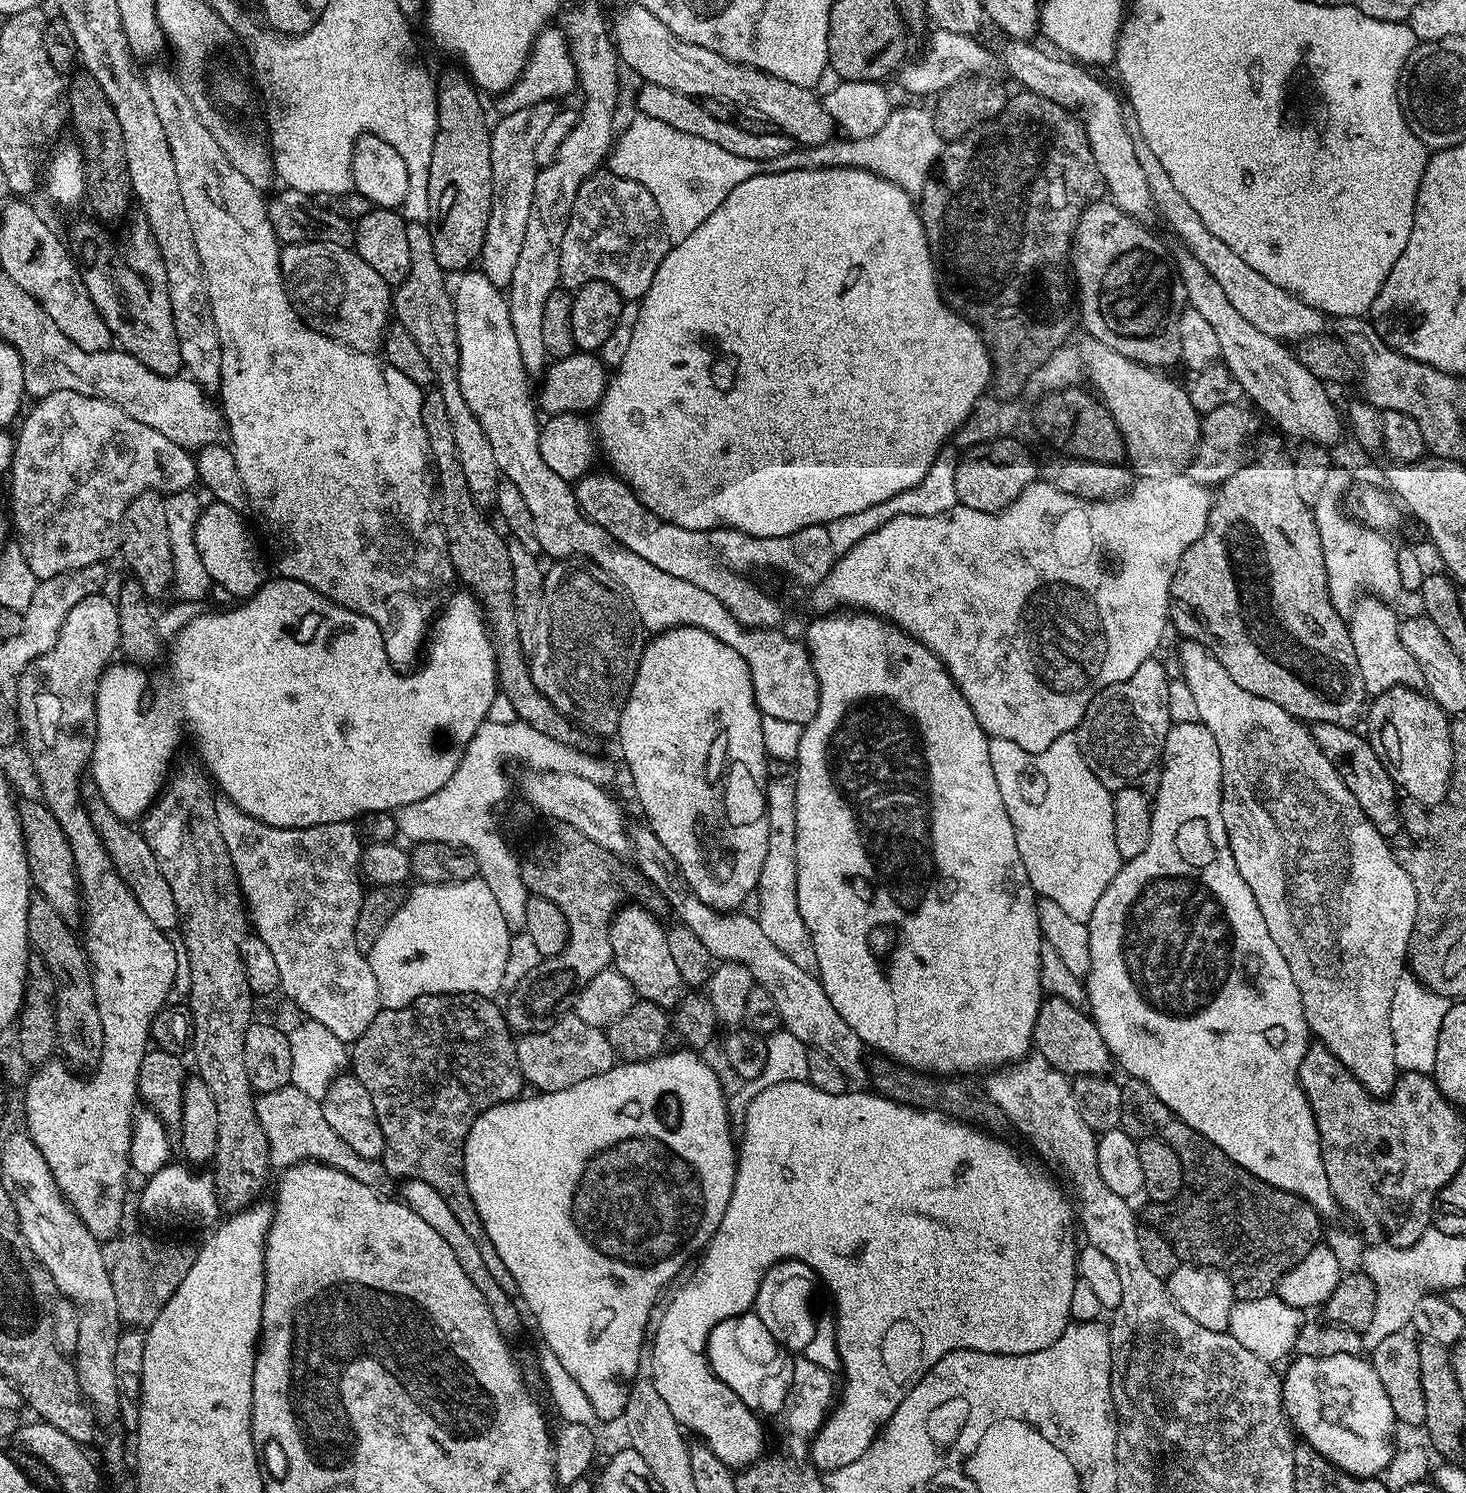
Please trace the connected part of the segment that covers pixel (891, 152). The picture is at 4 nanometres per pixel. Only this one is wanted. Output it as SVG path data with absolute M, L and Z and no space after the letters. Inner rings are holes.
M908 106L902 109L900 107L893 109L882 130L877 134L870 135L869 138L852 139L851 137L838 136L811 149L814 152L836 152L836 160L844 160L844 168L864 168L885 180L899 184L900 188L906 190L909 195L920 196L927 191L925 188L931 170L933 173L937 162L943 157L944 140L936 129L934 115L929 109L924 110L916 106Z

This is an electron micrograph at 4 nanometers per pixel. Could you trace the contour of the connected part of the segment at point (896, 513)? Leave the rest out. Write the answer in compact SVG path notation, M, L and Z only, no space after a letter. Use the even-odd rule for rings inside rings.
M945 446L936 455L930 470L926 470L926 478L918 482L910 490L904 490L902 494L894 494L894 498L886 498L886 502L878 502L878 506L870 506L866 510L858 510L858 514L848 514L846 518L838 518L834 522L826 525L830 534L830 544L838 554L850 551L858 542L862 542L868 534L874 534L878 526L886 526L892 518L898 518L904 514L918 514L919 516L929 516L939 512L948 512L958 504L958 486L955 485L954 476L956 474L956 461L958 452L955 447Z

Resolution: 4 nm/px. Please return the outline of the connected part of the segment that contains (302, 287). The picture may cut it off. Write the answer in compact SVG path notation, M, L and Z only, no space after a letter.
M317 240L285 244L280 249L280 273L294 310L315 332L331 336L347 348L359 352L376 354L381 351L384 334L388 331L390 317L394 312L394 292L382 278L382 274L377 274L372 267L366 266L366 262L351 247L343 248L337 244Z

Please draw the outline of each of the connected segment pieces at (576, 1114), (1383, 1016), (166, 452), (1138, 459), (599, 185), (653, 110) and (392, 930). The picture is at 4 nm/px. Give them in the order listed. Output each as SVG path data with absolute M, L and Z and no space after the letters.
M668 1050L648 1060L617 1062L613 1068L606 1070L606 1074L586 1078L586 1082L566 1086L566 1090L537 1091L532 1094L536 1096L524 1094L505 1104L495 1104L476 1119L474 1126L470 1126L470 1134L464 1143L464 1177L470 1198L474 1198L475 1215L480 1215L477 1216L478 1223L486 1226L486 1234L490 1234L494 1250L498 1250L510 1274L514 1274L519 1299L522 1304L524 1299L523 1307L532 1311L543 1343L554 1350L558 1362L566 1366L570 1378L582 1386L582 1394L590 1398L590 1406L594 1406L596 1420L600 1422L619 1421L623 1417L629 1387L638 1376L640 1351L646 1348L652 1307L668 1283L685 1271L683 1268L687 1266L688 1259L691 1256L699 1257L707 1248L714 1230L718 1230L718 1222L722 1222L722 1214L726 1214L726 1206L730 1206L730 1194L734 1190L738 1144L734 1132L732 1136L729 1101L720 1085L720 1076L700 1057L703 1055L699 1051L680 1051L684 1052Z
M1188 640L1180 648L1180 664L1184 667L1182 679L1198 702L1200 723L1214 734L1214 742L1218 742L1218 754L1222 758L1222 822L1228 831L1230 850L1234 854L1234 862L1238 866L1238 874L1242 874L1242 882L1250 886L1254 894L1254 902L1258 902L1258 910L1262 910L1262 918L1266 918L1266 930L1270 930L1270 938L1274 938L1274 946L1282 950L1282 958L1286 958L1286 966L1290 966L1290 974L1294 978L1294 986L1298 986L1302 998L1302 1010L1308 1023L1311 1035L1321 1044L1325 1044L1340 1059L1342 1066L1364 1084L1370 1095L1383 1098L1392 1093L1392 1087L1398 1079L1398 1069L1394 1062L1394 1038L1390 1034L1390 1002L1394 1002L1394 986L1398 986L1398 978L1405 975L1408 959L1408 943L1412 940L1414 922L1416 921L1416 891L1410 874L1401 866L1397 853L1392 853L1389 841L1362 814L1362 806L1350 790L1346 790L1346 782L1334 770L1334 766L1322 754L1322 750L1314 742L1311 731L1296 717L1290 715L1282 706L1274 706L1274 702L1266 698L1258 698L1258 694L1250 694L1250 690L1242 690L1230 674L1226 674L1226 666L1218 662L1218 658L1207 647L1204 648L1196 640Z
M55 391L54 394L41 397L37 404L23 420L20 430L16 432L16 439L13 445L12 466L8 478L10 478L10 498L12 500L12 512L10 518L16 533L18 532L17 544L21 554L24 556L30 570L36 578L41 581L46 578L56 577L66 572L76 572L78 569L88 568L90 565L103 563L106 558L113 556L119 551L120 543L123 540L124 516L129 505L142 493L155 491L162 494L185 492L193 489L199 481L195 457L189 449L178 446L171 442L170 438L163 437L158 430L139 422L130 414L126 414L121 407L106 402L105 399L90 398L89 395L77 394L74 391Z
M1087 339L1086 347L1080 350L1080 357L1084 364L1087 379L1092 379L1091 387L1098 393L1109 414L1114 418L1118 430L1124 439L1126 460L1137 477L1170 478L1179 476L1187 469L1192 455L1196 453L1196 443L1200 441L1201 414L1191 405L1187 387L1179 388L1163 371L1147 368L1144 364L1135 364L1117 351L1110 350L1105 344L1094 339Z
M601 170L584 180L576 195L572 216L567 224L567 233L560 248L560 284L568 291L575 292L592 281L605 281L618 289L627 301L638 302L650 288L654 274L670 248L671 244L661 220L661 211L658 210L658 204L650 190L632 179L614 175L611 170Z
M645 83L644 89L640 92L639 111L650 118L658 118L658 122L666 122L666 126L674 126L676 130L682 130L686 134L694 134L698 138L706 138L706 142L714 142L714 146L722 146L722 150L730 150L730 154L738 154L738 158L750 158L758 162L761 166L767 165L767 160L780 160L783 156L788 156L794 149L794 141L779 130L768 130L772 132L751 132L748 128L743 128L740 124L735 124L732 120L723 120L720 116L715 116L708 107L697 97L687 96L678 90L663 88L657 84Z
M473 878L471 880L463 880L457 884L417 883L415 887L416 889L413 892L411 889L405 895L404 904L398 910L398 914L394 914L394 918L390 918L390 922L386 922L386 930L382 930L382 934L378 934L378 942L374 942L374 946L366 954L370 966L374 970L374 979L378 982L381 1009L401 1008L417 1000L419 996L429 996L439 992L469 992L470 994L478 994L489 998L495 997L497 995L495 992L505 987L503 975L505 973L507 955L510 954L511 938L514 934L506 926L506 918L502 914L502 909L498 907L498 898L494 898L493 892L490 891L490 886L482 879Z

